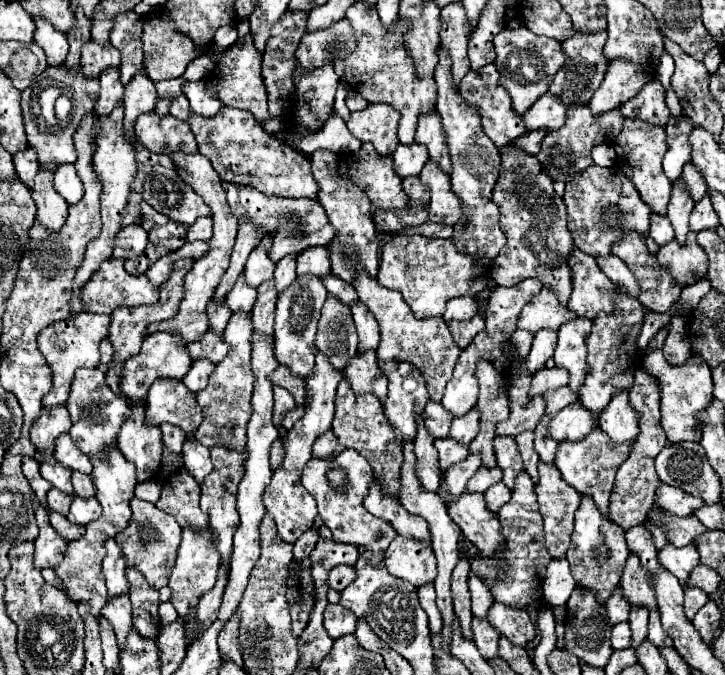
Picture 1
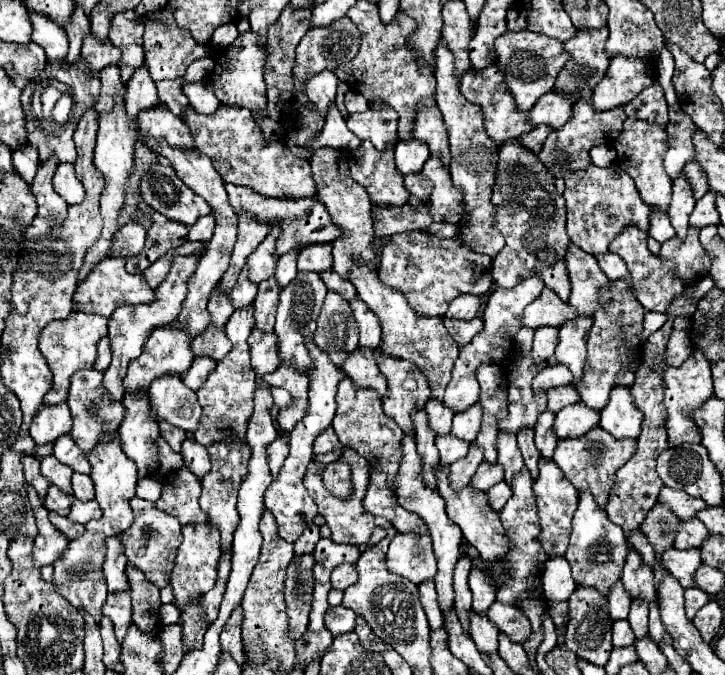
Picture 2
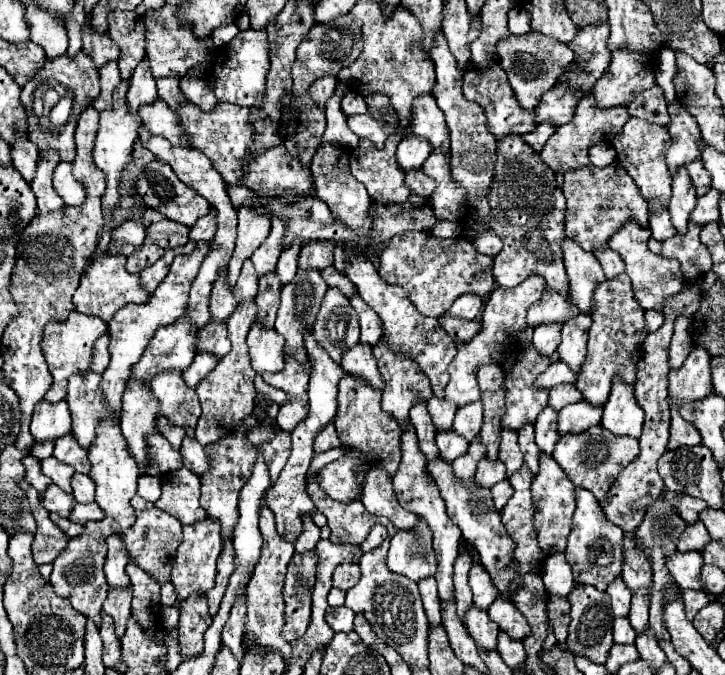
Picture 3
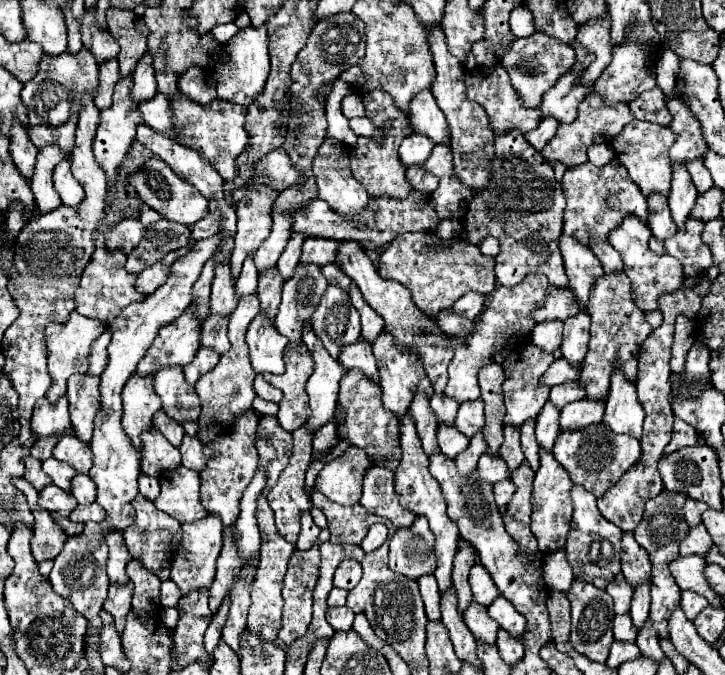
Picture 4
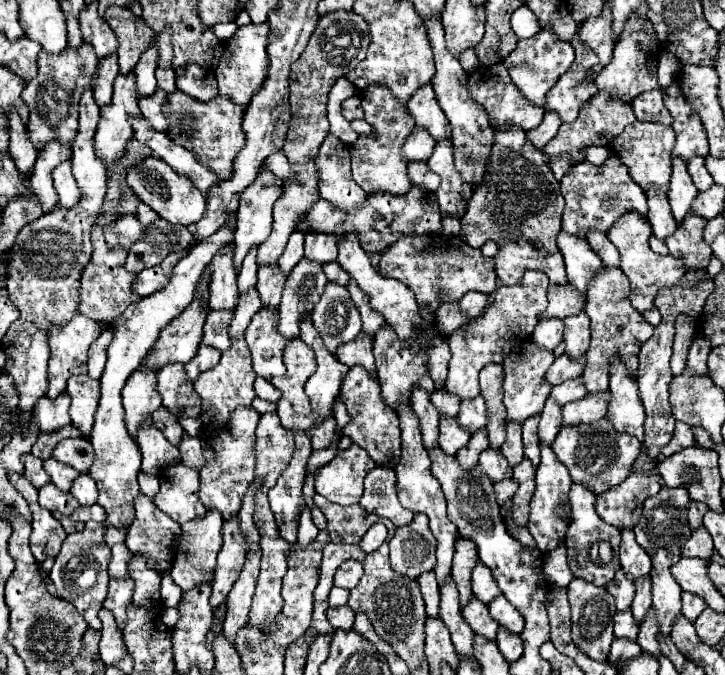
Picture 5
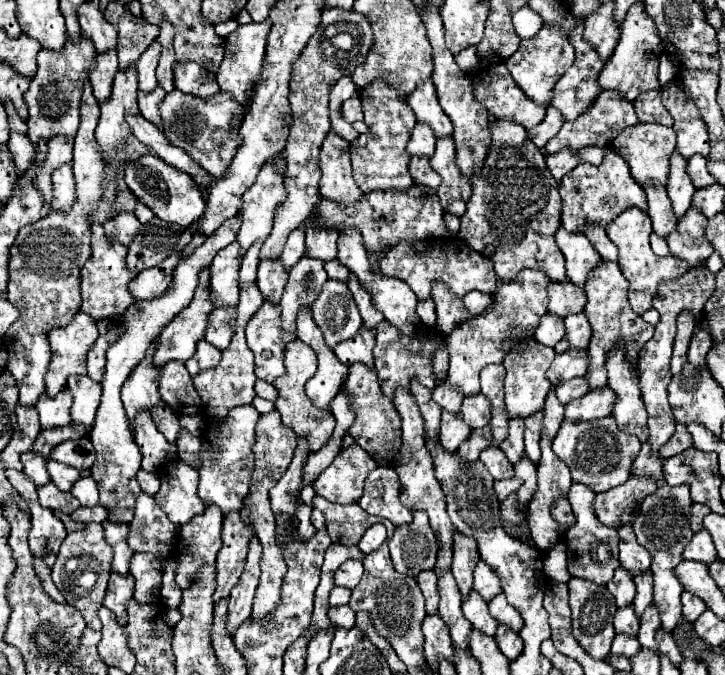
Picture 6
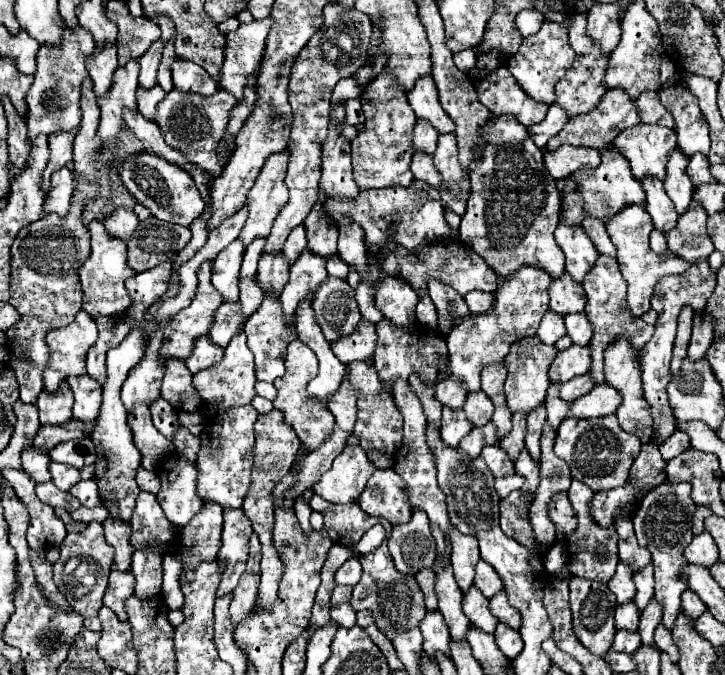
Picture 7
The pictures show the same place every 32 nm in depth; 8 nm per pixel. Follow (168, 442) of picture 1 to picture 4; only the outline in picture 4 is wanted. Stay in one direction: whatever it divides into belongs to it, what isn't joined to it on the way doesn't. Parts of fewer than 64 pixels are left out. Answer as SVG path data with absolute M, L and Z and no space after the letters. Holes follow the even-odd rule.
M158 412L158 414L156 414L156 430L160 430L160 432L164 434L164 438L166 438L172 446L180 448L182 438L184 438L184 428L180 428L180 424L172 424L172 420L168 420L168 418L164 416L164 412Z

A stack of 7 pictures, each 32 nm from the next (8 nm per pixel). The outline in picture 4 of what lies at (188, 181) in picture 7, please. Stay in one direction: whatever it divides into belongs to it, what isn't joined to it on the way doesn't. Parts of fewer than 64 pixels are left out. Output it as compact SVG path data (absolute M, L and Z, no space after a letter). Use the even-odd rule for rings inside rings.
M158 158L148 160L142 170L138 170L134 176L130 176L130 184L136 188L142 202L148 204L152 210L160 212L166 220L180 222L184 226L192 226L196 220L204 218L204 214L208 212L208 200L204 200L204 196L200 196L200 192L196 192L196 188L192 188L192 184L184 184L184 180L180 180L172 172L172 168Z

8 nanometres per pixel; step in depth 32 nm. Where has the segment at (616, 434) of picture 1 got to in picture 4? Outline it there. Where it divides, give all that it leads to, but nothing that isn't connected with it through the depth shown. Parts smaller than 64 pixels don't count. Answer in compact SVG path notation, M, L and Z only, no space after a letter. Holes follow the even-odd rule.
M614 372L610 394L606 400L604 424L616 434L630 434L634 438L640 438L642 422L644 422L644 410L638 402L634 382L624 380L622 372Z

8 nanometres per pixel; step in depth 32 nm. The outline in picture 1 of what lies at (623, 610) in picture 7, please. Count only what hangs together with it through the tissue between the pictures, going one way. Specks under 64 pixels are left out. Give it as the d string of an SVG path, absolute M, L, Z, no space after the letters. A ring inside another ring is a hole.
M618 624L616 628L612 628L612 636L610 636L612 648L626 650L630 644L630 636L632 636L632 632L628 632L628 624Z

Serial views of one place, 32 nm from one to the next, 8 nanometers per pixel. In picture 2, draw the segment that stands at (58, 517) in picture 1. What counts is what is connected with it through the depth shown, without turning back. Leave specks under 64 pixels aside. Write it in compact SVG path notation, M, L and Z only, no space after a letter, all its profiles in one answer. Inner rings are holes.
M50 512L50 522L54 524L54 528L58 528L68 540L74 540L74 538L80 538L84 534L84 526L82 524L72 524L68 518L56 514L56 512Z

